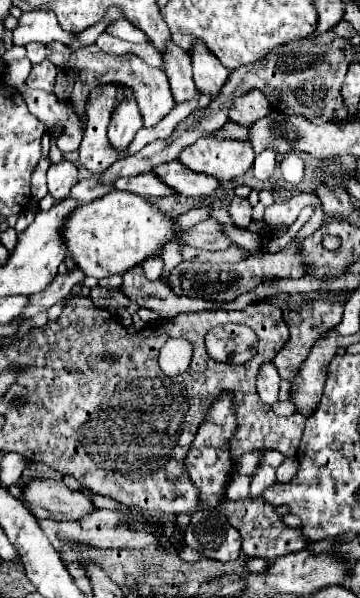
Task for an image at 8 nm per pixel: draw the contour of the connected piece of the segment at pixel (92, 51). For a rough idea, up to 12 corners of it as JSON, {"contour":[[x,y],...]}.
{"contour":[[96,44],[71,55],[70,101],[85,128],[91,83],[115,81],[135,91],[143,123],[173,107],[161,69],[139,55],[109,55]]}

